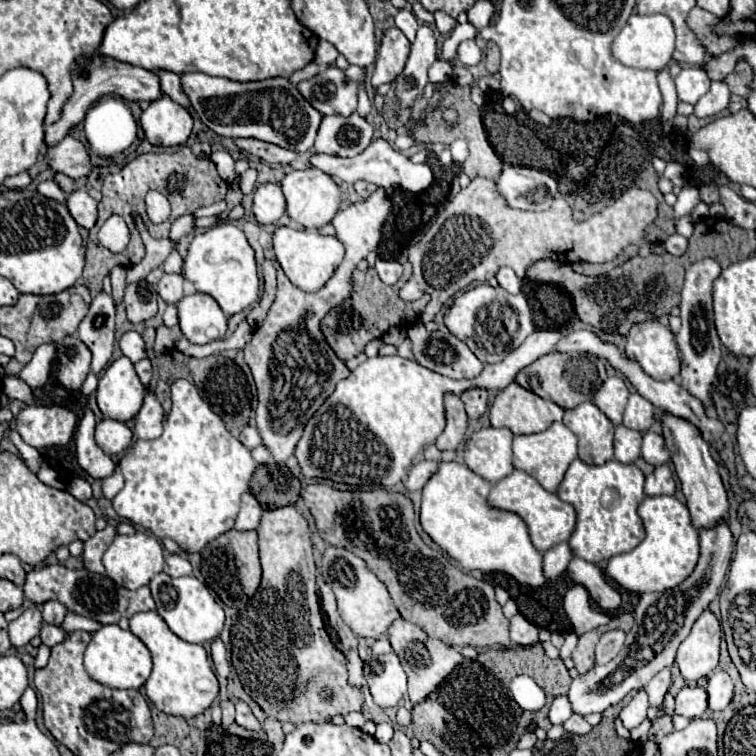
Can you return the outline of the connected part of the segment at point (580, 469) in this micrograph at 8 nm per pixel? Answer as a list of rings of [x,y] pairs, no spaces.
[[[579,458],[571,462],[563,482],[559,484],[557,496],[563,502],[573,504],[577,512],[577,528],[569,538],[569,546],[577,558],[597,564],[601,560],[609,560],[615,554],[629,552],[639,546],[639,542],[643,542],[645,530],[637,512],[645,498],[643,484],[645,476],[635,464],[609,460],[603,466],[591,466]]]

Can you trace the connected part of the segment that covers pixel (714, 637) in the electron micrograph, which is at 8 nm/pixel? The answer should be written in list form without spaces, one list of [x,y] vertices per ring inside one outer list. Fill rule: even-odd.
[[[707,608],[677,650],[677,666],[685,680],[699,680],[717,668],[721,634],[717,616]]]

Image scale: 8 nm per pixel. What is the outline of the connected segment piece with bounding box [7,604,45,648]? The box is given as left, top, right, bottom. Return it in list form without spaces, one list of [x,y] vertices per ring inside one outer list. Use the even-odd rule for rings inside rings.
[[[31,604],[17,620],[13,620],[13,622],[7,626],[11,644],[13,644],[15,648],[25,646],[31,638],[39,636],[39,630],[43,628],[43,624],[45,624],[45,622],[43,622],[41,610],[39,610],[35,604]]]

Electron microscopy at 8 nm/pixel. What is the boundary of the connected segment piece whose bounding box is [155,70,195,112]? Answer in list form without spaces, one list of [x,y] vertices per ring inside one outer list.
[[[155,70],[161,78],[161,88],[163,92],[177,104],[181,104],[183,108],[187,108],[189,112],[195,112],[195,108],[191,106],[191,100],[187,98],[187,94],[183,94],[183,84],[179,82],[179,74],[173,72],[165,72],[165,70]]]

